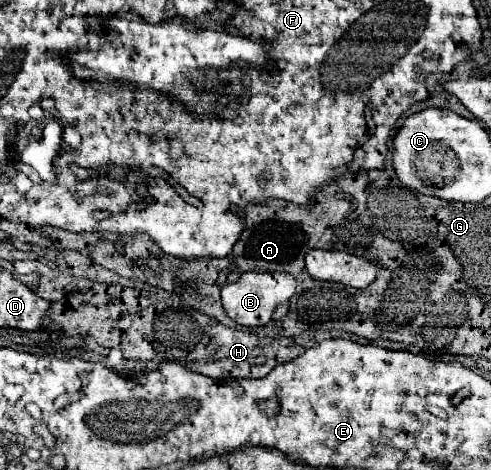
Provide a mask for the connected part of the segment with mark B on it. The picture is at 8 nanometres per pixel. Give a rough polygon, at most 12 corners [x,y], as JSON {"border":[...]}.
{"border":[[243,273],[221,289],[225,313],[263,327],[289,301],[291,273]]}

